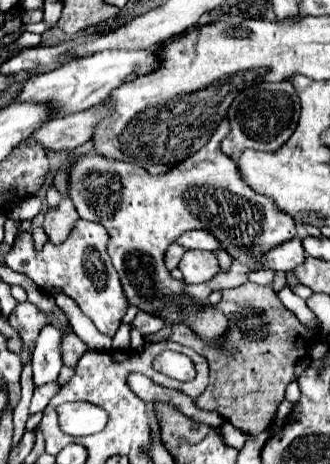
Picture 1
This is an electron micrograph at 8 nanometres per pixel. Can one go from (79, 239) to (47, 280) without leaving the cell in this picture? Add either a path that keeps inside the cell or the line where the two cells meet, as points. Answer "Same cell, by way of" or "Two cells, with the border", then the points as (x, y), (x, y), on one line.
Same cell, by way of (61, 258)

